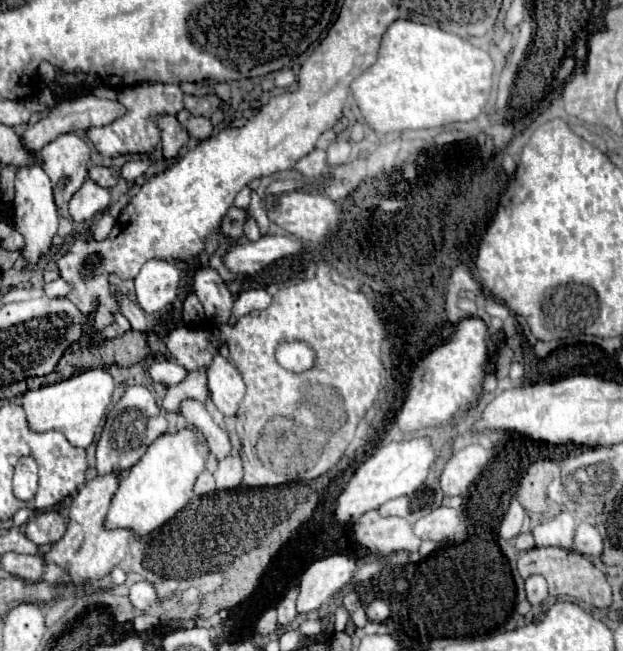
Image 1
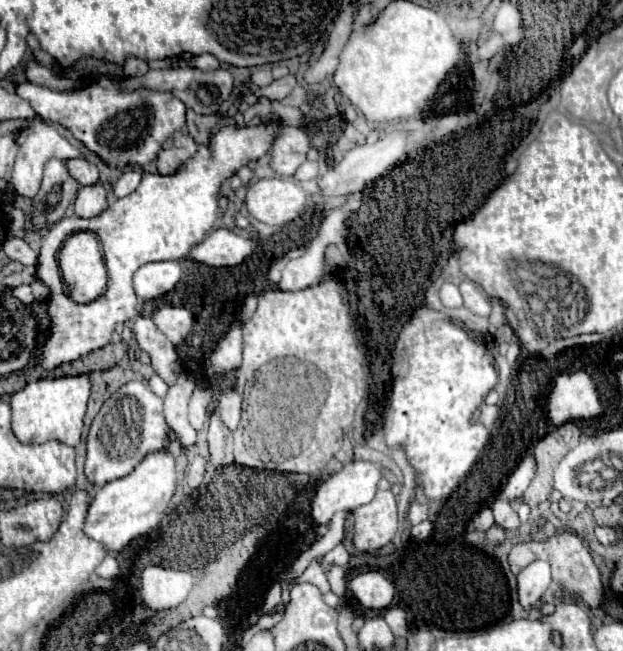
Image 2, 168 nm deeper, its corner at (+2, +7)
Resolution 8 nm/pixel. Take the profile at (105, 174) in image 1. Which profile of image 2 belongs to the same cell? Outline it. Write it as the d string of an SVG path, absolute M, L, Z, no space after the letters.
M68 159L66 169L72 175L72 179L78 181L80 187L94 185L98 181L98 169L92 163L84 161L84 159Z

